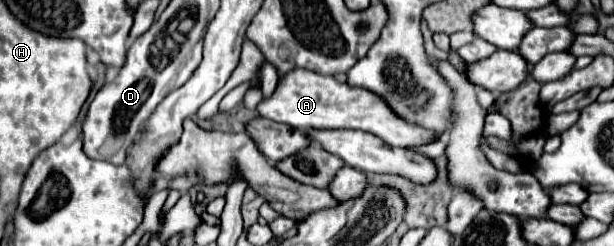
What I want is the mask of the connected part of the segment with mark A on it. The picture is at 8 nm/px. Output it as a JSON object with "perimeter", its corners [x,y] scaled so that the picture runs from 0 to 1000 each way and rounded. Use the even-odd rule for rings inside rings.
{"perimeter":[[[482,276],[476,293],[466,293],[463,309],[453,317],[453,350],[443,390],[430,398],[417,431],[420,463],[472,504],[479,520],[573,520],[573,528],[593,528],[603,537],[635,593],[687,593],[707,577],[707,537],[687,520],[687,512],[671,512],[658,496],[651,472],[645,472],[619,390],[609,374],[599,374],[593,358],[580,358],[570,341],[550,333],[544,309],[528,309],[508,285]]]}

